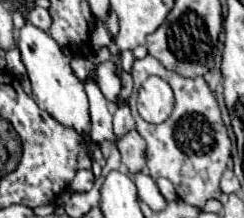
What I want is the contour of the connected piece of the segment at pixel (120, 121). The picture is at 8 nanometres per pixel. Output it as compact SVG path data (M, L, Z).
M120 101L114 109L114 133L116 137L124 135L124 131L132 131L134 129L134 119L130 113L130 107L126 101Z

